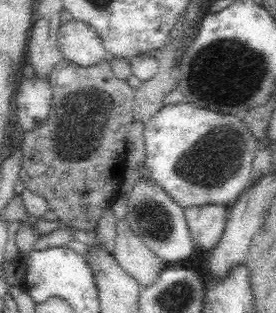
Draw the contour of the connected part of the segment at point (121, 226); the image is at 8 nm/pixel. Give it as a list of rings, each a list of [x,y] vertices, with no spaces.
[[[125,220],[116,221],[116,227],[114,250],[116,261],[141,287],[151,286],[159,278],[159,273],[165,268],[166,262],[132,231]]]

